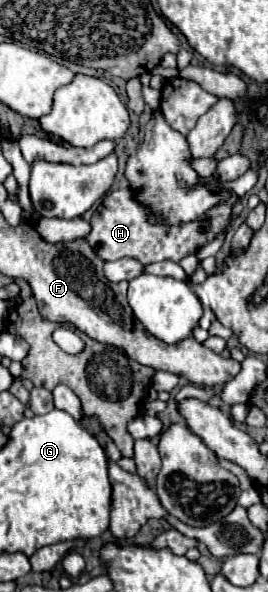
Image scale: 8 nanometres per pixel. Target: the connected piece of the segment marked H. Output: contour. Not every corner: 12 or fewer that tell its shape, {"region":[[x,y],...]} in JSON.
{"region":[[123,185],[105,195],[85,239],[105,261],[179,261],[227,227],[233,203],[199,223],[149,223]]}

